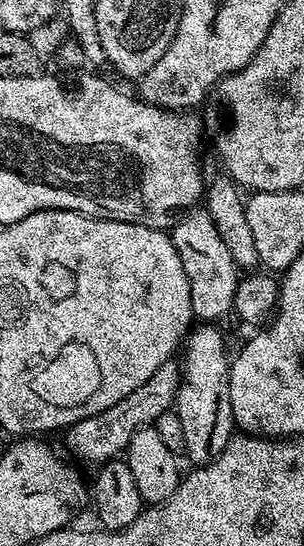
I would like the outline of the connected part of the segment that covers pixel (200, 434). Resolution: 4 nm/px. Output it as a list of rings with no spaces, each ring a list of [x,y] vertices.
[[[198,324],[191,329],[185,343],[186,359],[182,358],[181,382],[178,386],[178,394],[175,396],[172,409],[180,416],[180,425],[184,428],[184,440],[186,448],[185,457],[194,461],[195,467],[205,466],[225,448],[228,440],[235,433],[234,413],[232,412],[232,400],[230,399],[230,363],[231,359],[226,358],[226,342],[222,334],[214,324]]]

